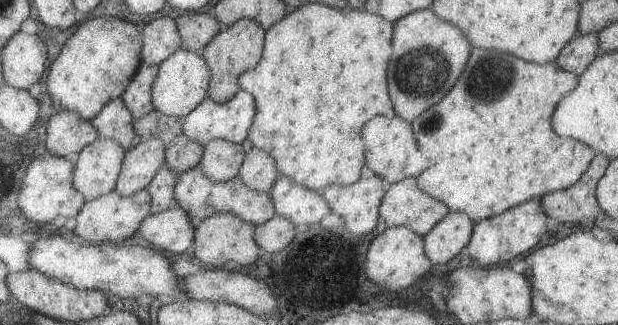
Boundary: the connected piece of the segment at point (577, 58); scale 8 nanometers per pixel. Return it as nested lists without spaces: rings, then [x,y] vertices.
[[[597,33],[576,34],[561,48],[555,61],[559,68],[578,77],[598,54]]]

